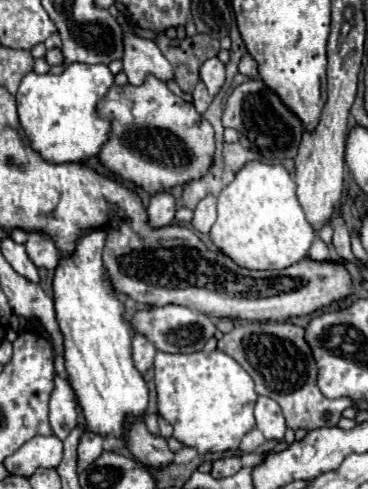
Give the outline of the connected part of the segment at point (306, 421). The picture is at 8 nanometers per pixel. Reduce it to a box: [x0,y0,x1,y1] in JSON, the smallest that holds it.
[218,323,352,431]

